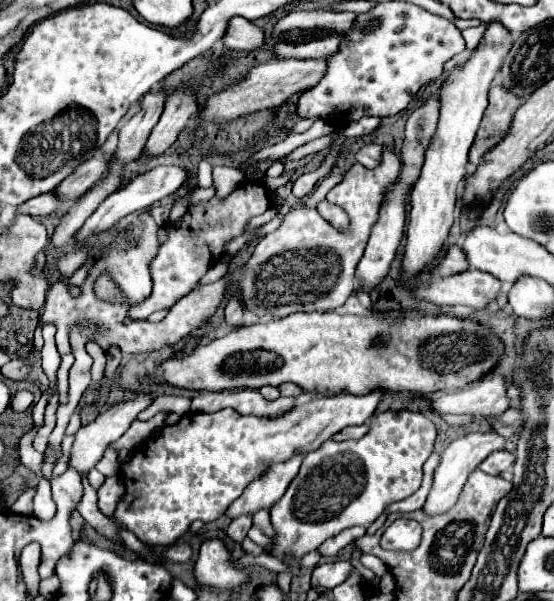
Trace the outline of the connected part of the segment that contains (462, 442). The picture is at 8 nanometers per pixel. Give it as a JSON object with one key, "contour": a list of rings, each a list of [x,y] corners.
{"contour":[[[485,432],[485,434],[467,434],[455,442],[451,442],[447,446],[447,450],[443,452],[441,456],[441,462],[439,466],[435,468],[435,476],[433,476],[433,486],[431,486],[431,492],[427,496],[427,502],[423,506],[425,514],[429,516],[437,516],[441,512],[447,512],[449,508],[453,508],[453,504],[457,502],[459,498],[459,492],[463,488],[463,484],[467,482],[467,476],[469,472],[473,472],[491,452],[495,450],[501,450],[505,446],[505,438],[499,436],[497,432]]]}

